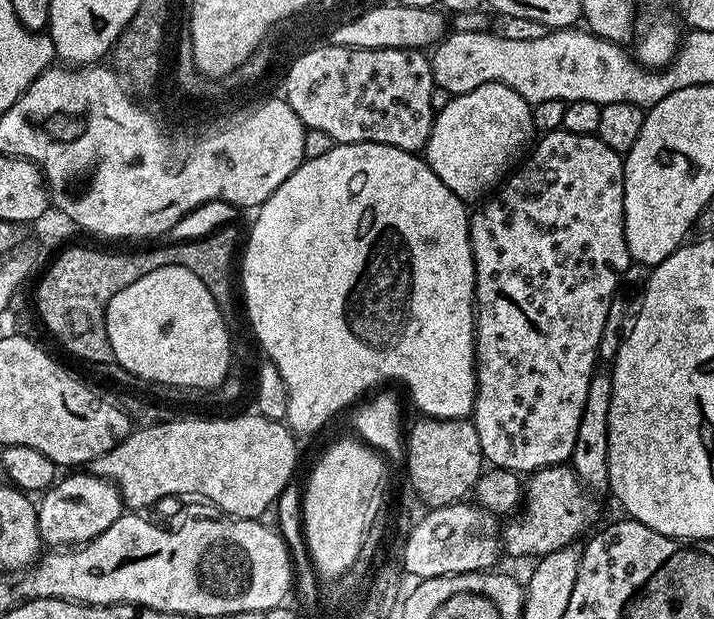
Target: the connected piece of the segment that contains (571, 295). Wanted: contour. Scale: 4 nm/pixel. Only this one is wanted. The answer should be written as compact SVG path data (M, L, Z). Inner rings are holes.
M561 130L543 133L539 139L540 145L531 149L532 157L524 165L521 163L499 191L489 195L477 207L481 207L477 212L471 213L468 226L472 256L476 259L476 397L470 421L477 428L485 461L493 468L505 468L517 474L531 474L571 461L574 440L578 438L578 424L582 422L582 410L586 406L586 394L598 368L600 339L606 318L618 296L616 287L620 284L620 275L627 270L628 264L633 263L624 233L624 162L621 153L602 143L597 135L583 136Z

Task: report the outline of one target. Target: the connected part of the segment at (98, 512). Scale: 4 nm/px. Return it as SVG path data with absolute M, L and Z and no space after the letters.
M76 470L73 476L57 479L56 483L39 497L36 517L38 518L38 530L40 531L41 541L45 545L51 546L56 550L64 550L69 546L79 546L87 544L88 541L98 538L102 530L114 526L118 518L125 515L126 509L124 499L120 497L119 490L108 480L103 480L100 476L92 475L88 470Z

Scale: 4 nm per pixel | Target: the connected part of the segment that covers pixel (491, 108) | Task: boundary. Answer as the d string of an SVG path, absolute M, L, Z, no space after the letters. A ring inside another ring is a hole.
M486 82L466 94L445 100L448 101L441 108L439 105L432 121L432 133L426 149L428 165L458 199L465 202L483 201L513 171L517 163L516 155L524 147L529 147L528 139L534 136L532 105L522 98L522 94L498 82Z

